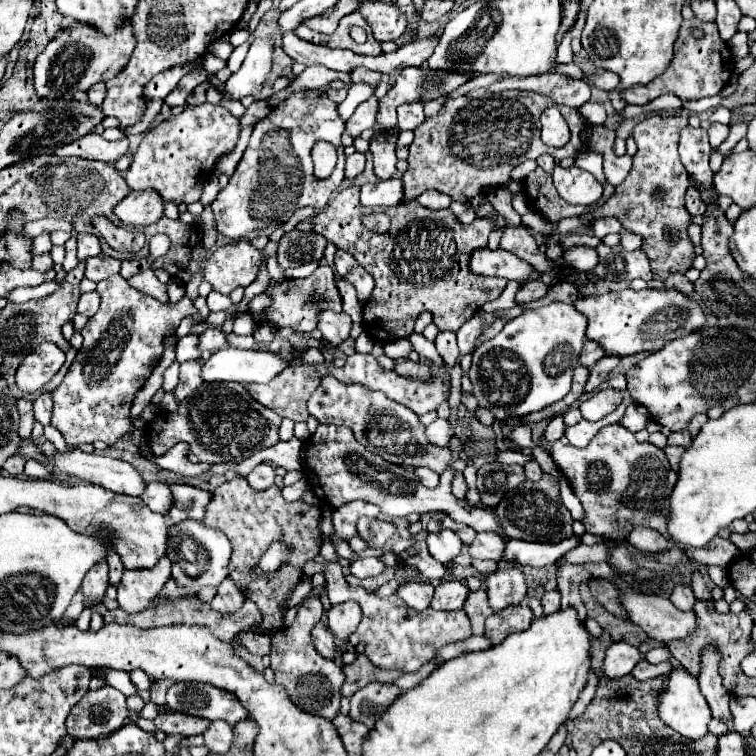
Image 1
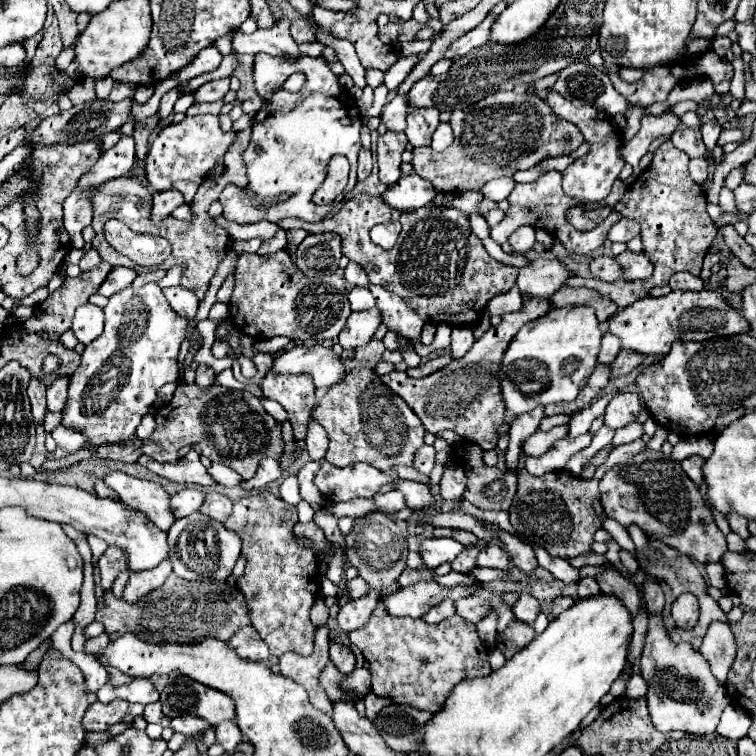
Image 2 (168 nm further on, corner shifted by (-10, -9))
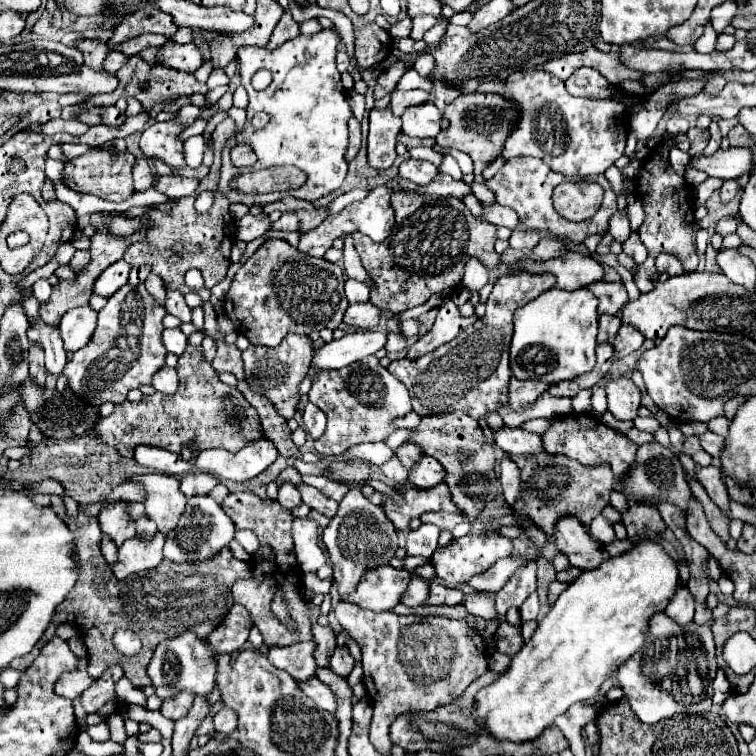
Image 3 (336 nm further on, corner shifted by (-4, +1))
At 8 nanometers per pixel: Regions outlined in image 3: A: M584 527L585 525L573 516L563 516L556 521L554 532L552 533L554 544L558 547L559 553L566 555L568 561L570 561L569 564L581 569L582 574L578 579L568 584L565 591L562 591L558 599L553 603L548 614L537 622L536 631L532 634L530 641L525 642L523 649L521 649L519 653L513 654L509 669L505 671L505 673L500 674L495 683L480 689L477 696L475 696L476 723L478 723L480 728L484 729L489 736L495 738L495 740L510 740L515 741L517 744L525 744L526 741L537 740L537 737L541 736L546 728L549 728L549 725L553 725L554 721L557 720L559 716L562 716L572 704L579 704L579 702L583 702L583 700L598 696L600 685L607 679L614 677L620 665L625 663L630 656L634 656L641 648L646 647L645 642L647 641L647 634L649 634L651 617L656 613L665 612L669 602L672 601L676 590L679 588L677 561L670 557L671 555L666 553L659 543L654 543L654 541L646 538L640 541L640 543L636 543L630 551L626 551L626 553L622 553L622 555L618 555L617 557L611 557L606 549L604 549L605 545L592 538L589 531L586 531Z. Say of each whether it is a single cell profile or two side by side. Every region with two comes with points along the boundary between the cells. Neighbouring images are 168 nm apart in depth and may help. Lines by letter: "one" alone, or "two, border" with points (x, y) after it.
A: two, border (610, 557), (603, 560), (595, 568), (582, 571)

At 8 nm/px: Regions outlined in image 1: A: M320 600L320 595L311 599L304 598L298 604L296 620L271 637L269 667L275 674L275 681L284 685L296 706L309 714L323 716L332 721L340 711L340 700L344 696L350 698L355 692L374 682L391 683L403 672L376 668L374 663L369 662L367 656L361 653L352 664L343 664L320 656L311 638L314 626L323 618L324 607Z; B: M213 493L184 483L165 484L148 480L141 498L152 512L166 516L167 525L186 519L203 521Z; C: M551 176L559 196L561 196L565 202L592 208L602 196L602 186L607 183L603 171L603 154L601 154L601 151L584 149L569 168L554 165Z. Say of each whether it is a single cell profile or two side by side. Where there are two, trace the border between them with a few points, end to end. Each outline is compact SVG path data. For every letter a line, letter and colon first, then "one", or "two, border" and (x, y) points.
A: two, border (339, 662), (343, 677), (340, 686), (342, 697)
B: two, border (169, 485), (173, 496), (173, 503), (166, 516)
C: two, border (572, 165), (578, 165), (586, 169), (602, 185)

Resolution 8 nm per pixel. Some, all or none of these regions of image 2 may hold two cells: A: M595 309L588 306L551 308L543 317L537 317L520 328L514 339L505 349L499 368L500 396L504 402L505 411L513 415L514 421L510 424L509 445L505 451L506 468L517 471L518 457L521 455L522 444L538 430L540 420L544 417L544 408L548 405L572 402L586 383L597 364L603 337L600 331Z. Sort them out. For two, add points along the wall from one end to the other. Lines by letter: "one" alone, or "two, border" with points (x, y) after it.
A: two, border (544, 407), (541, 405), (536, 406), (531, 411), (519, 414), (515, 418)

